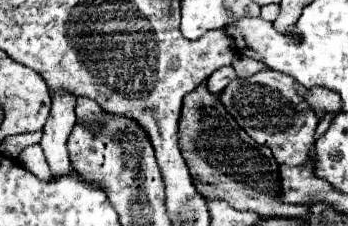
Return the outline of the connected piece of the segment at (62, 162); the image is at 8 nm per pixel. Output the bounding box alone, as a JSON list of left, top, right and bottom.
[39,89,77,177]

